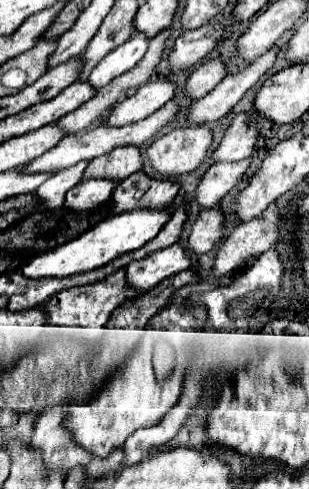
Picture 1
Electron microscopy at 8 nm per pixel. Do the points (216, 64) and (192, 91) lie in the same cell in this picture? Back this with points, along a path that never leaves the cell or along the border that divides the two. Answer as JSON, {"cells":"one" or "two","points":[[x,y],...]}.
{"cells":"one","points":[[206,77]]}

